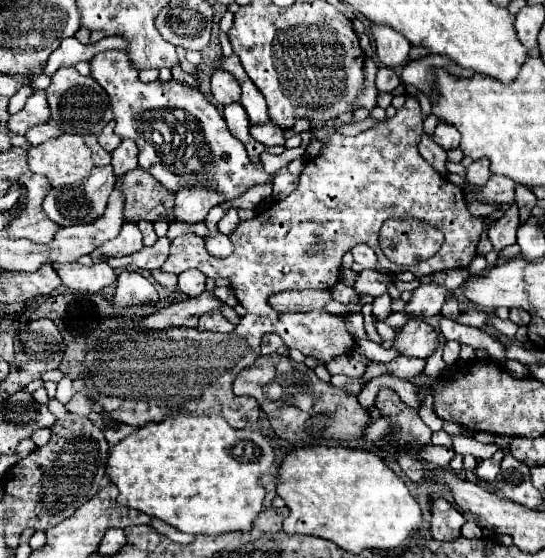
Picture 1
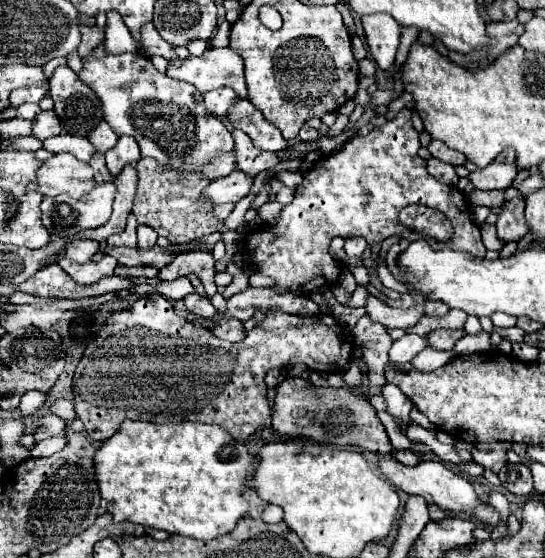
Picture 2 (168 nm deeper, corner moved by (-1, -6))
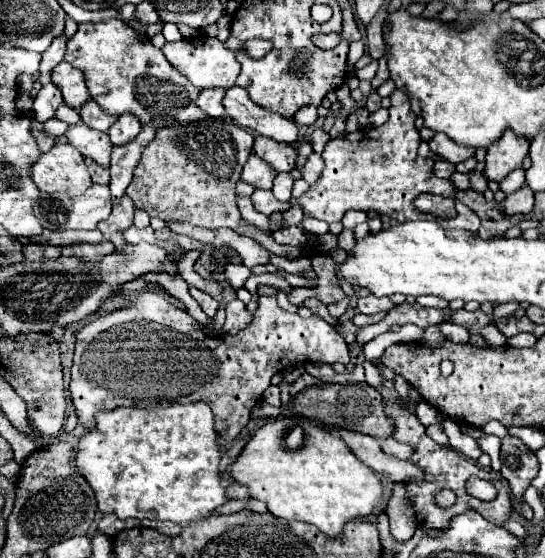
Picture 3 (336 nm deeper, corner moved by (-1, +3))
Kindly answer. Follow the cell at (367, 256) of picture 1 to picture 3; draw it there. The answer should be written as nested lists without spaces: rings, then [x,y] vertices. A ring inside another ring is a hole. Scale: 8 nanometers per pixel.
[[[349,210],[345,216],[343,216],[343,228],[349,228],[353,230],[357,224],[361,222],[367,222],[367,214],[365,212],[359,212],[359,210]]]

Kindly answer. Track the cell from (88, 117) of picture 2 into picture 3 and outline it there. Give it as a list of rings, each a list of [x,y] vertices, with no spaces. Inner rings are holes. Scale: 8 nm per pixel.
[[[61,62],[51,72],[53,84],[61,90],[63,102],[75,110],[81,110],[85,102],[91,100],[89,90],[85,86],[85,76],[81,70],[73,68],[69,62]]]

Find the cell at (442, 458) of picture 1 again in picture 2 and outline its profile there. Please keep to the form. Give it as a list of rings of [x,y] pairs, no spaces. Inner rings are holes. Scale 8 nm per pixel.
[[[393,449],[391,453],[393,453],[395,459],[399,459],[399,463],[403,463],[403,465],[407,465],[407,467],[413,467],[413,465],[419,463],[419,457],[417,457],[413,451],[409,451],[409,449],[399,449],[399,451]]]

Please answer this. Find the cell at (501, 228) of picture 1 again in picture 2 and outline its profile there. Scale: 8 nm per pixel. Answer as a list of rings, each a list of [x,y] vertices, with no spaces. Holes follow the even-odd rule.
[[[515,197],[507,203],[503,203],[499,209],[493,209],[497,213],[497,235],[505,243],[519,241],[527,233],[527,219],[525,219],[525,199]]]

